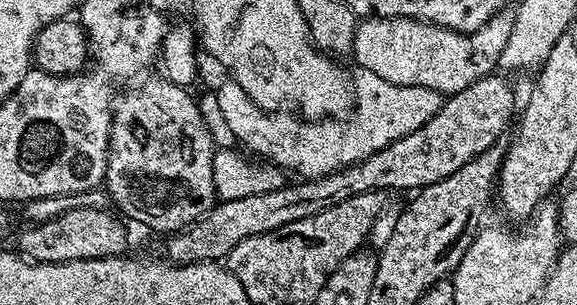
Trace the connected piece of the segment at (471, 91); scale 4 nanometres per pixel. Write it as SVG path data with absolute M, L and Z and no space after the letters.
M499 73L484 75L465 89L454 92L444 102L443 108L432 119L425 121L425 125L421 125L421 129L393 141L385 149L373 153L352 167L342 167L319 179L304 178L302 181L295 181L299 183L291 181L271 192L216 202L196 223L190 223L168 238L171 240L167 243L166 258L173 263L223 261L236 245L245 241L245 237L269 233L281 225L289 225L292 219L315 215L323 208L332 207L334 203L340 203L354 195L366 191L384 192L387 187L422 189L433 185L449 177L449 173L457 173L461 165L473 161L481 153L485 153L485 149L496 146L503 130L512 126L516 111L514 89Z

